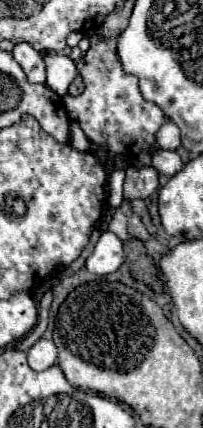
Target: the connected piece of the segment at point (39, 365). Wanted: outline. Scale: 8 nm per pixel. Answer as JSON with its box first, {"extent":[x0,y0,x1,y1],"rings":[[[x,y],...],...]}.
{"extent":[28,339,56,371],"rings":[[[38,339],[28,351],[28,365],[34,371],[44,371],[56,365],[56,345],[50,339]]]}

